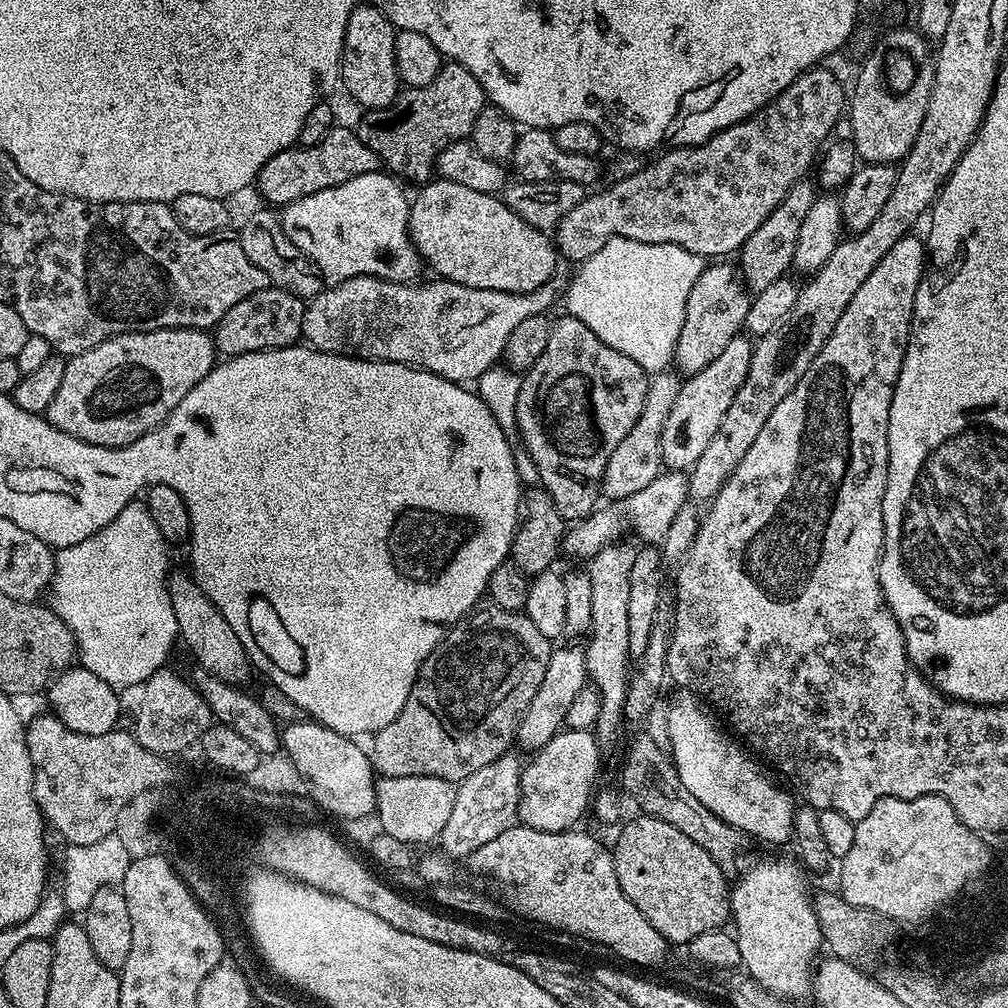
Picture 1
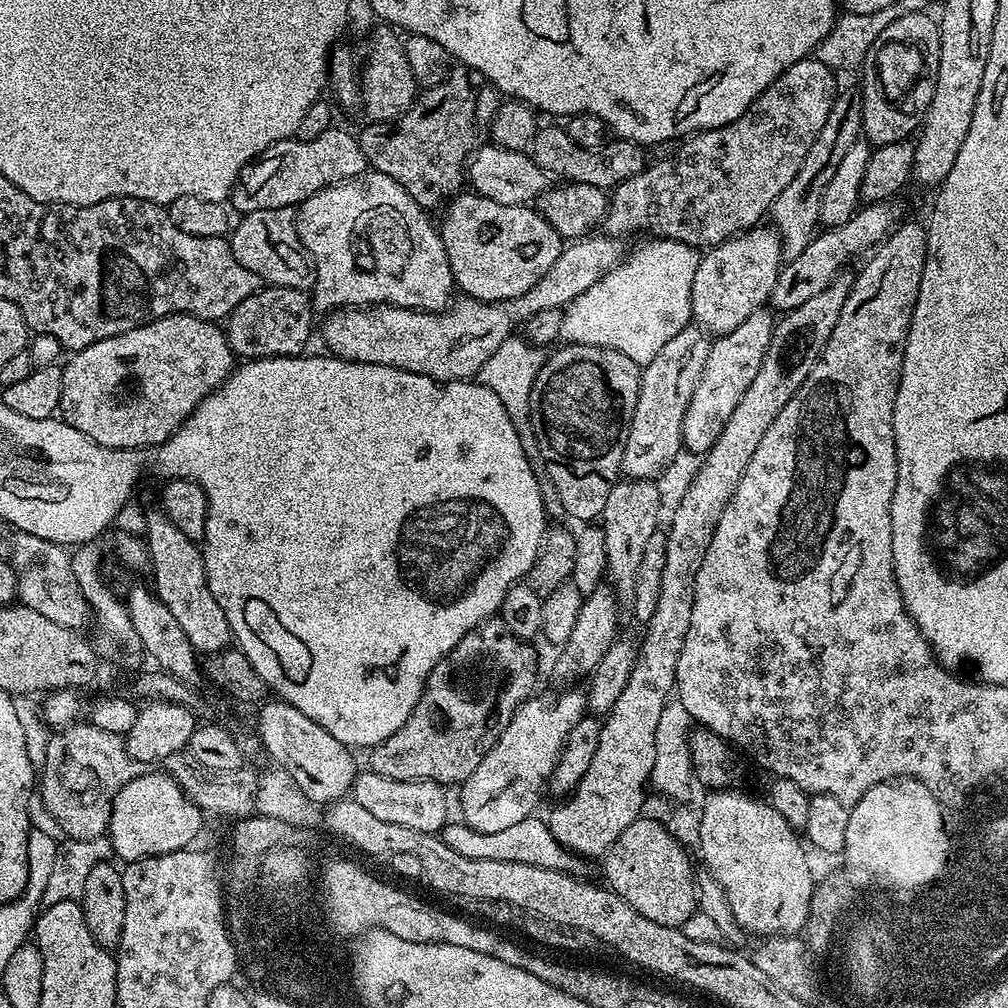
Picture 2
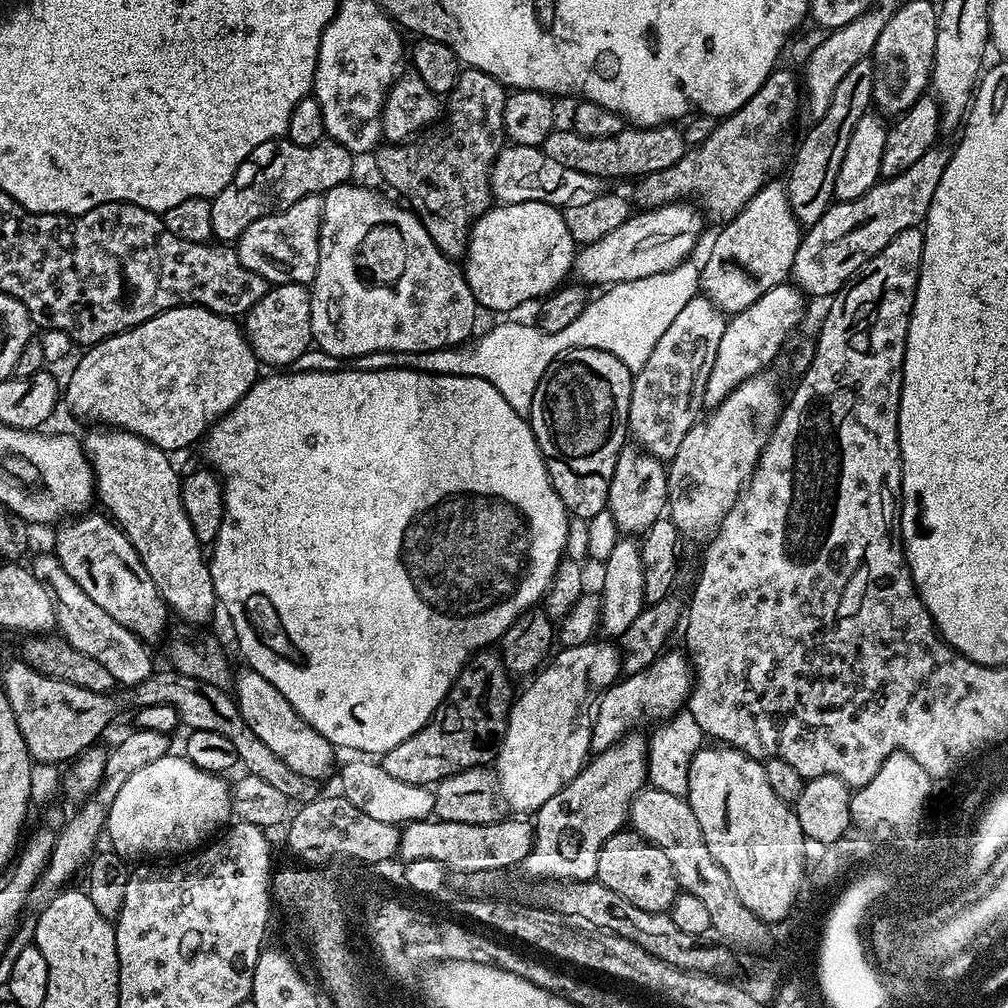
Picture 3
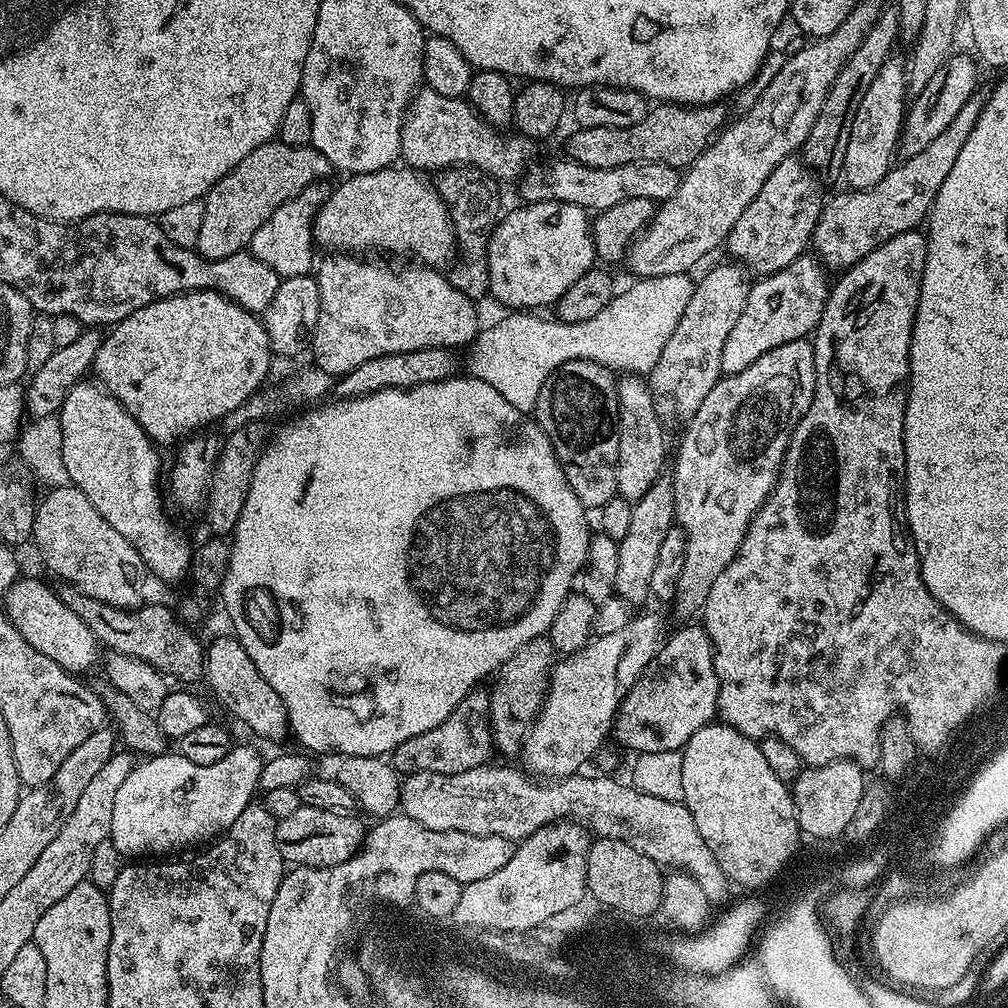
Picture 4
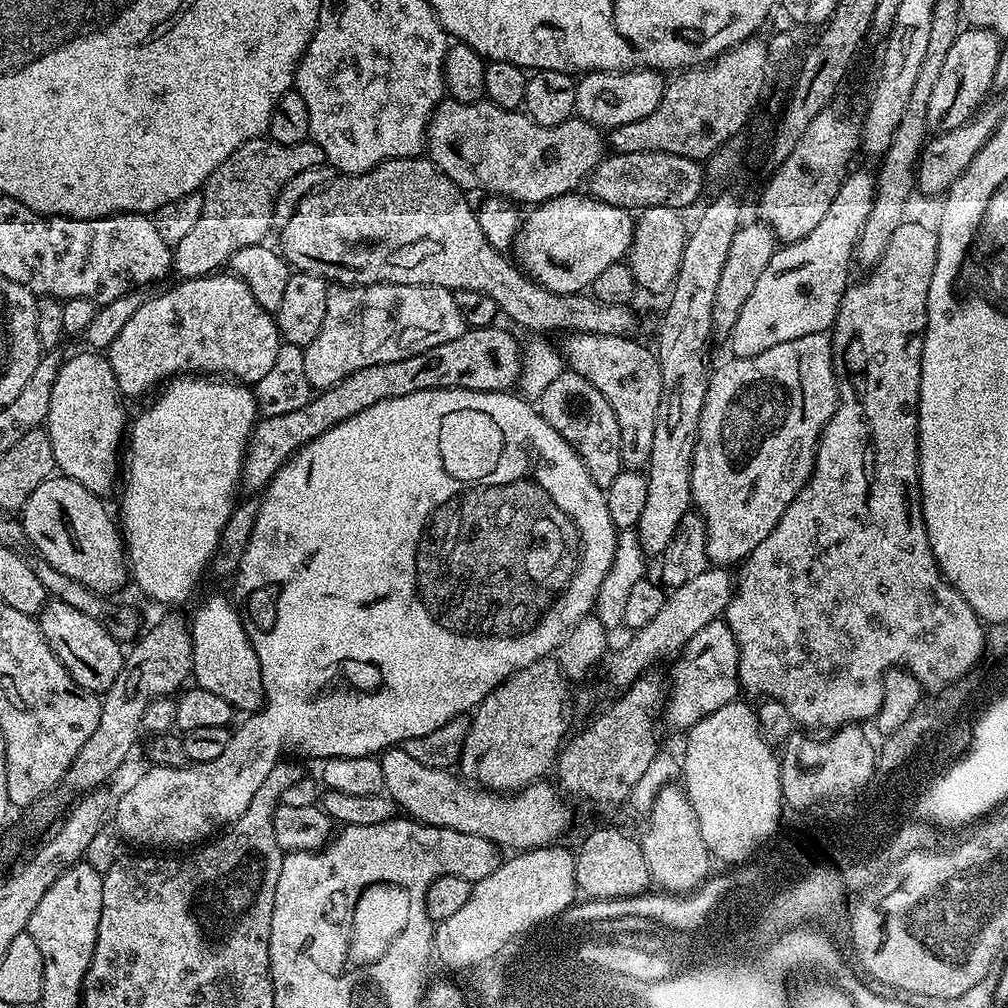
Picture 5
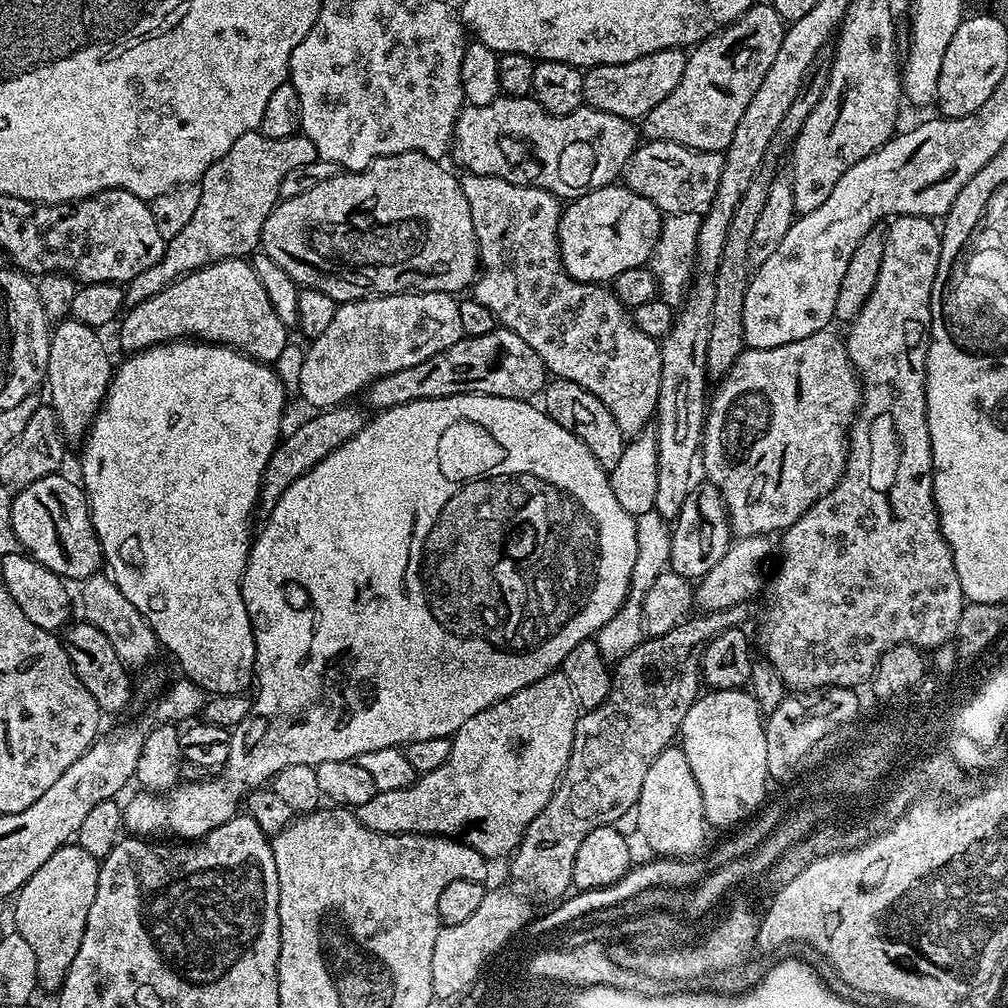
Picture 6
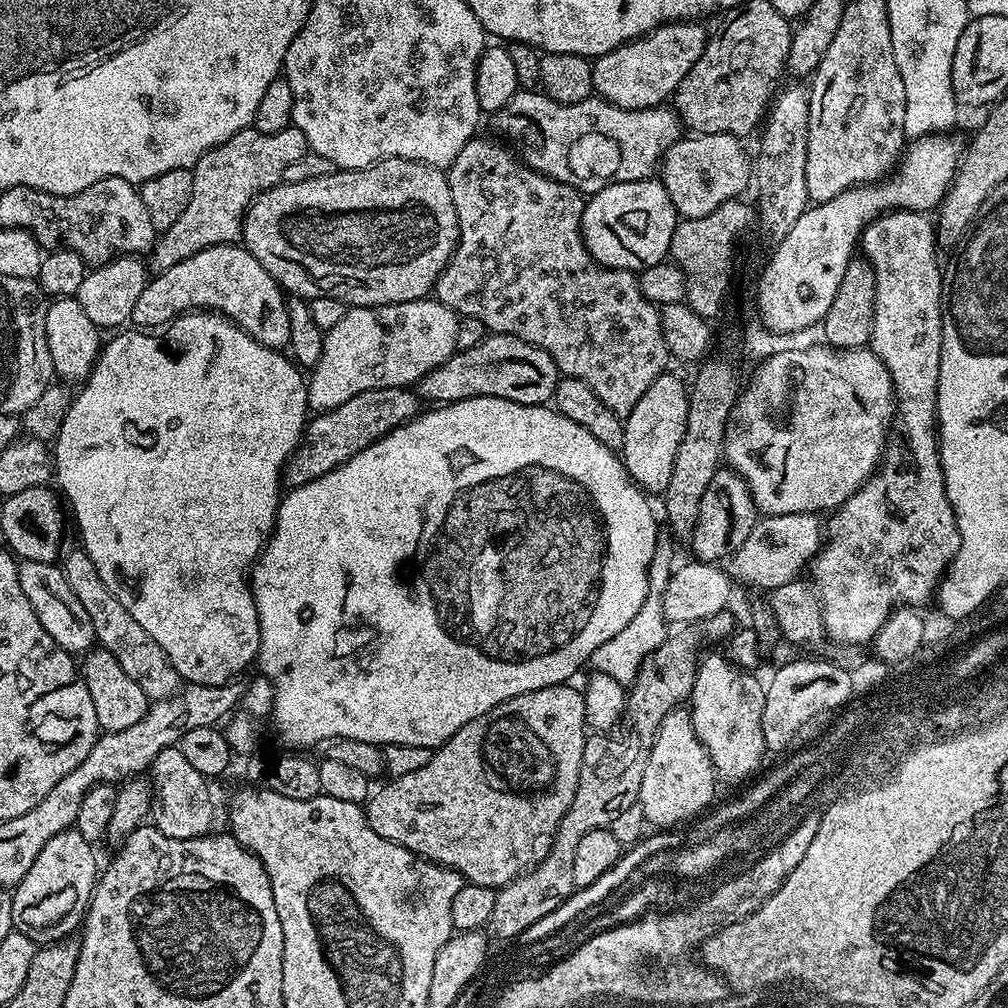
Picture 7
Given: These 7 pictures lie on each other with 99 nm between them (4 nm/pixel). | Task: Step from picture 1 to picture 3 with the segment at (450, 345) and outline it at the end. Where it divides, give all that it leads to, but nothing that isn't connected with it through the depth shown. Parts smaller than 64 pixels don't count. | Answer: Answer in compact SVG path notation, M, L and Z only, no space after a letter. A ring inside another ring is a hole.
M688 202L637 211L622 226L611 230L610 234L593 244L583 245L577 251L575 279L585 286L611 286L674 270L691 257L688 255L695 250L704 224L706 225L706 220L701 209Z

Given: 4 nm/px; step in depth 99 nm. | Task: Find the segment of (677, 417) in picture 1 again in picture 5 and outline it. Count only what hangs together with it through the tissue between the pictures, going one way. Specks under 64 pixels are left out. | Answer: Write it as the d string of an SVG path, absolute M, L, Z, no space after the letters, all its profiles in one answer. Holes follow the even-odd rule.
M849 171L834 202L830 202L830 210L826 210L826 218L822 218L806 238L777 247L766 270L762 270L758 277L750 298L746 298L738 322L734 322L730 333L733 357L750 358L762 354L762 350L770 346L831 329L850 283L848 264L850 268L874 197L876 181L873 173Z

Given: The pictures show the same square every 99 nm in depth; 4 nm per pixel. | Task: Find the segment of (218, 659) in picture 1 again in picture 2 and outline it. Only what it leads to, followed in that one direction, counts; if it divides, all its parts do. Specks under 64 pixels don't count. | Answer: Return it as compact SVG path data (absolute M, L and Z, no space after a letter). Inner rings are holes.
M155 511L148 516L148 536L146 535L146 560L149 565L152 563L153 582L151 581L151 583L154 585L155 594L166 606L166 610L170 610L170 614L174 614L174 618L178 618L178 626L182 626L186 638L190 638L190 646L194 646L197 653L220 652L233 643L232 631L226 622L226 614L222 614L222 606L218 606L218 598L214 598L214 594L210 594L201 545L197 541L186 538L186 534L182 534L182 530L178 530L164 516L163 511Z

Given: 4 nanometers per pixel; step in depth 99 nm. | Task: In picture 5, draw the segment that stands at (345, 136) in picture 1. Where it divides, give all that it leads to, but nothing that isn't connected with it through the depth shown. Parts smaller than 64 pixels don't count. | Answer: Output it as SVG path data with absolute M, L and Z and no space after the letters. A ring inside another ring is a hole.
M261 138L248 140L242 146L238 146L238 150L234 150L234 154L230 154L230 158L226 158L226 162L222 162L218 170L214 170L214 174L210 174L210 178L202 189L204 201L198 223L186 234L186 238L182 238L182 242L174 245L175 275L178 274L177 277L180 280L193 280L199 276L219 273L223 269L220 267L223 264L225 267L231 261L232 256L238 254L238 250L246 250L246 246L265 243L264 235L274 228L276 199L282 186L286 186L290 178L302 174L302 170L310 170L323 163L325 163L324 151L311 142L282 146L274 143L273 140Z

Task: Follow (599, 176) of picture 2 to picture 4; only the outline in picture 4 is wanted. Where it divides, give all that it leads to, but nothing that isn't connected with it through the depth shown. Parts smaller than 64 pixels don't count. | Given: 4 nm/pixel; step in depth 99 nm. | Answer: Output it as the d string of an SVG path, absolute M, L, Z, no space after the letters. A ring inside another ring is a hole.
M662 102L651 107L647 117L634 126L579 127L568 140L566 154L580 165L595 169L609 169L631 162L662 162L682 170L695 163L725 125L727 118L722 107L724 106L718 102L697 106Z

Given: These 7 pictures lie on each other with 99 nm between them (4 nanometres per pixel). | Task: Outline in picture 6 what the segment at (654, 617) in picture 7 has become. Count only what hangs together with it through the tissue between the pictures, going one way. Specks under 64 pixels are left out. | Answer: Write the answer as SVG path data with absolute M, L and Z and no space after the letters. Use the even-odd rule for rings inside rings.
M656 511L636 517L636 533L638 534L638 554L634 558L634 570L630 574L628 596L622 602L618 614L610 618L596 631L594 637L601 656L609 662L621 660L634 646L638 646L645 635L642 624L644 592L650 590L654 580L668 568L670 558L670 538L672 530L669 521L664 520Z

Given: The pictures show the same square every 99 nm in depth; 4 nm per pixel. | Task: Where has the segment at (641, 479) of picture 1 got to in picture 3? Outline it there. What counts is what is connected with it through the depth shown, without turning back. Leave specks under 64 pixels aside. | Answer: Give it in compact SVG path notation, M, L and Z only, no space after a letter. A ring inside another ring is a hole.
M698 294L682 306L678 318L670 322L658 346L646 358L646 366L632 378L628 426L633 439L652 456L668 462L678 452L686 434L701 417L706 382L714 367L714 354L728 320L708 297ZM700 410L702 411L700 412Z

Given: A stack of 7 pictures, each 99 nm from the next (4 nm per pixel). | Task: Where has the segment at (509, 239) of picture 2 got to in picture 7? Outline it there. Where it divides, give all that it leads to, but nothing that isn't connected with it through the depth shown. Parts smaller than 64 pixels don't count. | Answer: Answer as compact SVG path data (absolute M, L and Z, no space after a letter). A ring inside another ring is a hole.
M659 179L631 180L611 184L587 197L580 232L584 235L586 250L603 268L617 268L639 274L645 268L658 266L669 259L671 238L674 237L677 221L674 202L670 202L670 194L666 194L666 188Z

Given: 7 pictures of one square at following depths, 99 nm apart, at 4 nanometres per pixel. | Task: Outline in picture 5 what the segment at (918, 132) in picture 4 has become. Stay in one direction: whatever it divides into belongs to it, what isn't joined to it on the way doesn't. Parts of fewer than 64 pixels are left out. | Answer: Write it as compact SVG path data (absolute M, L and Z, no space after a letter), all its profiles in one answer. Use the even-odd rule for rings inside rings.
M971 26L965 27L958 34L958 38L954 38L954 46L950 46L950 51L946 53L946 58L942 61L942 70L938 74L938 82L930 94L928 126L933 133L952 132L956 128L961 128L966 121L972 119L980 111L982 105L989 99L988 92L993 91L994 70L998 70L1001 43L1001 37L995 32Z

